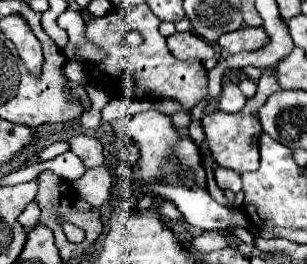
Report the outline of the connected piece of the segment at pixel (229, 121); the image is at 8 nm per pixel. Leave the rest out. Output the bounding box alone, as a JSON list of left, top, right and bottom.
[202,74,280,172]

